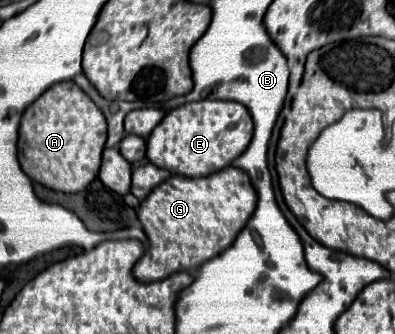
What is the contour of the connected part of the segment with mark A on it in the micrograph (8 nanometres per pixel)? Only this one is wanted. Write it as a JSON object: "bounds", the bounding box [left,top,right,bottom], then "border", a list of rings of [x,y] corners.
{"bounds":[18,80,106,192],"border":[[[66,80],[26,108],[20,122],[18,160],[32,180],[58,192],[80,192],[98,176],[106,140],[106,116],[74,80]]]}

